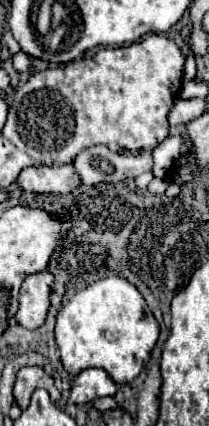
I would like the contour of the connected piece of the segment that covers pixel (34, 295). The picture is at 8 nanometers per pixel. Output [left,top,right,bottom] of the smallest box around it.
[17,270,53,330]

